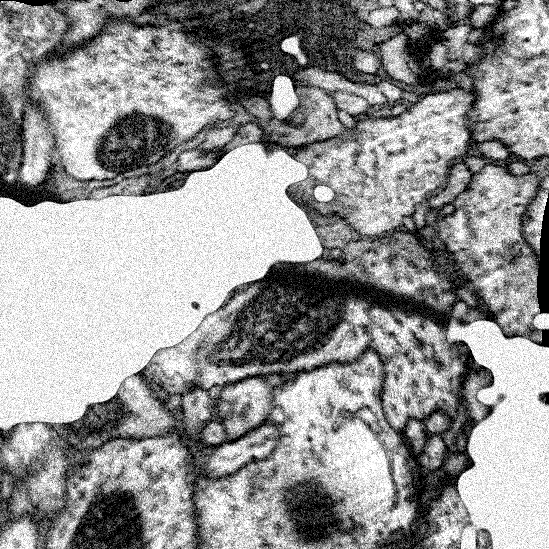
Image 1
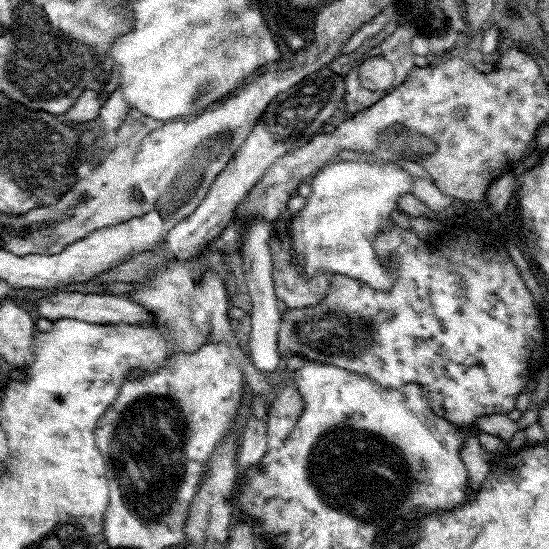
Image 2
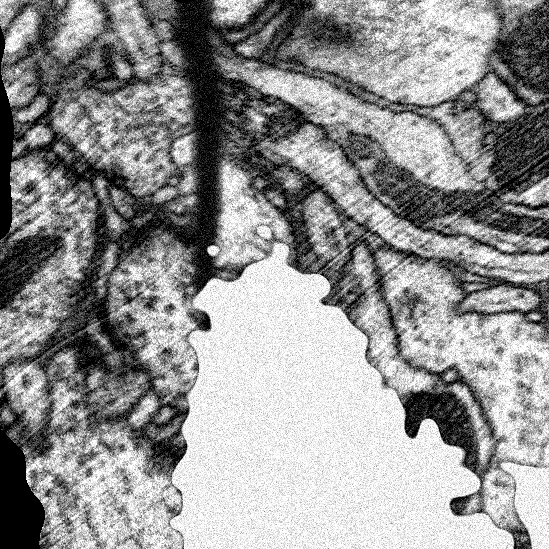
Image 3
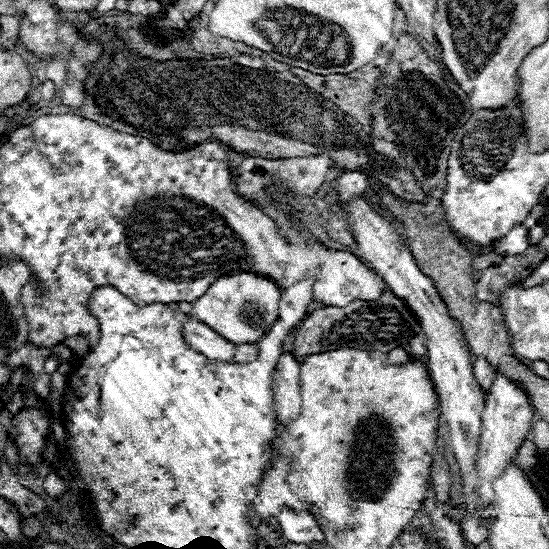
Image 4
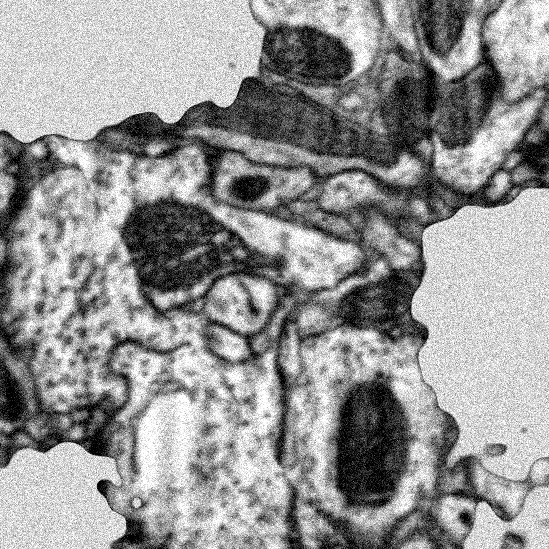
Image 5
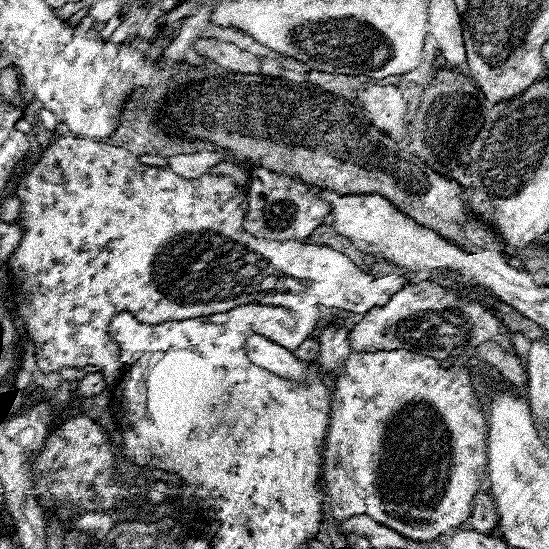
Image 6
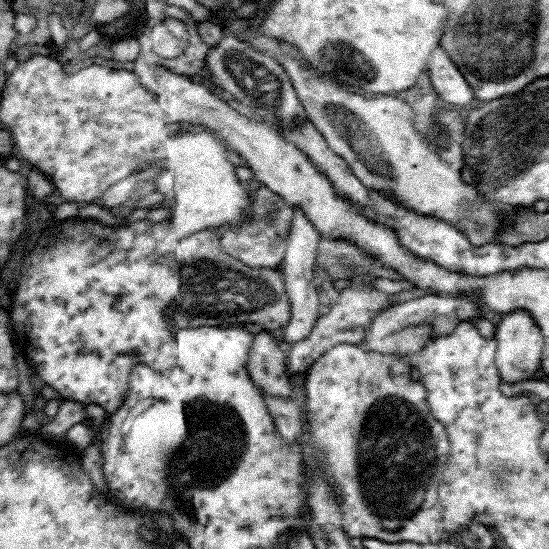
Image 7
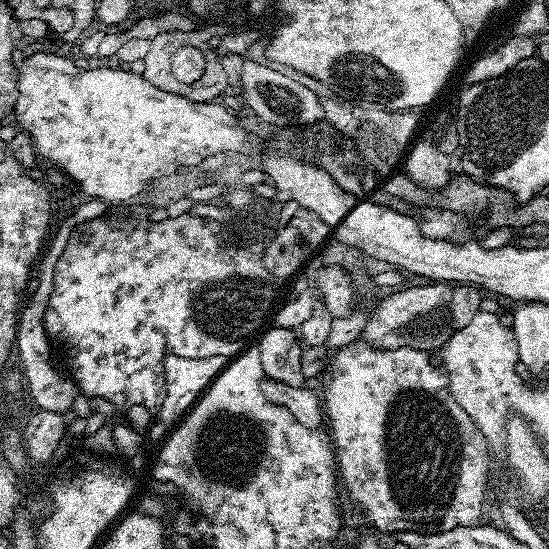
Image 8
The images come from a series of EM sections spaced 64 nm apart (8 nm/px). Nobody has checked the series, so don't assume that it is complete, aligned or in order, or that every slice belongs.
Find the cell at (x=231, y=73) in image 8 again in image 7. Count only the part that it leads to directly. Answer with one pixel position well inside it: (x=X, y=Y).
(x=211, y=34)

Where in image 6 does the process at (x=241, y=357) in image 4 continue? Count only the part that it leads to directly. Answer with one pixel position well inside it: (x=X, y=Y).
(x=309, y=351)

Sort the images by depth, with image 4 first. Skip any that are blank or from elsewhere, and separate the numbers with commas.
4, 5, 6, 1, 8, 7, 2, 3

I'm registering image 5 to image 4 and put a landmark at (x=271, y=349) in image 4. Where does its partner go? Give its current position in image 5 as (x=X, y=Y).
(x=274, y=337)

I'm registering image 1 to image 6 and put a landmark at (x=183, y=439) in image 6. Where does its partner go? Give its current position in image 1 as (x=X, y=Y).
(x=366, y=536)

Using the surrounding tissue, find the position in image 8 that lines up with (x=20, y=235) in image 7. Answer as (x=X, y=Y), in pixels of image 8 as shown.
(x=46, y=240)

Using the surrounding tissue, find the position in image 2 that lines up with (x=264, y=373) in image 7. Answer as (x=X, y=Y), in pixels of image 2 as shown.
(x=292, y=406)

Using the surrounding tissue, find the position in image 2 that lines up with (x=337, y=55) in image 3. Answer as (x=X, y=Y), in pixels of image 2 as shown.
(x=230, y=58)

